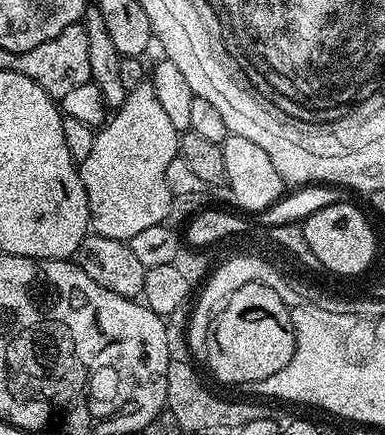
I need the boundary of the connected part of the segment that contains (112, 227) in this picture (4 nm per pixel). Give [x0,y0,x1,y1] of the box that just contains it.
[80,82,180,241]

